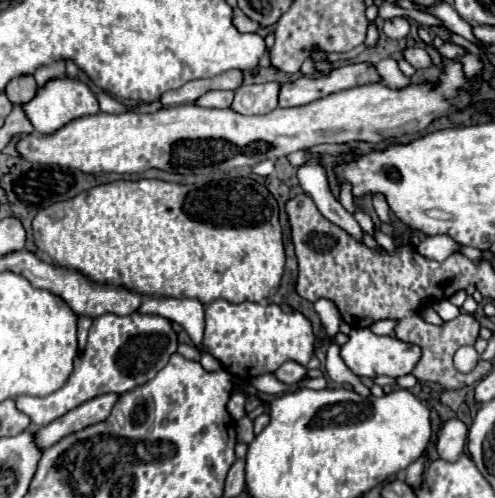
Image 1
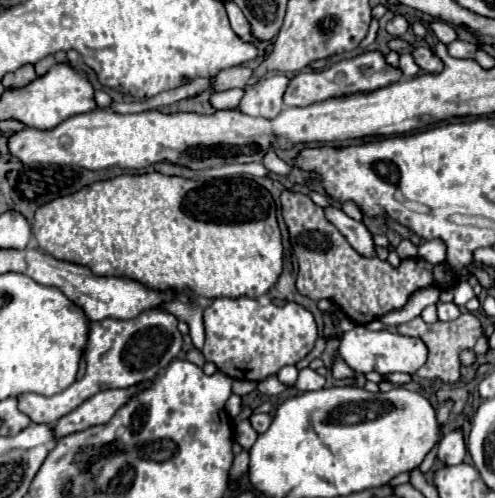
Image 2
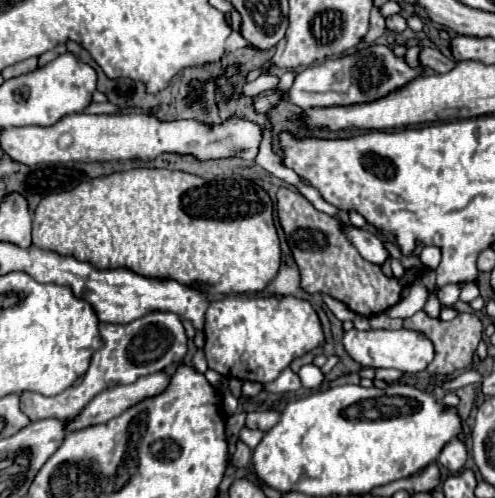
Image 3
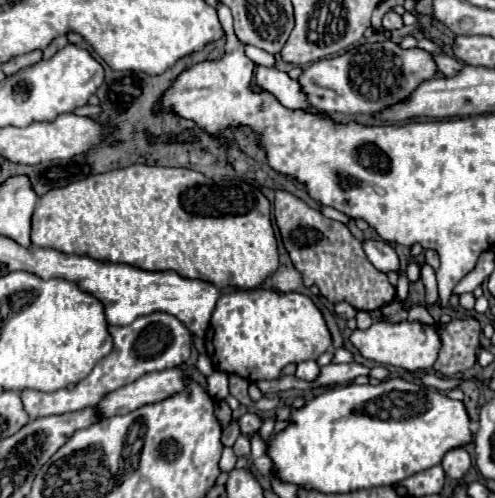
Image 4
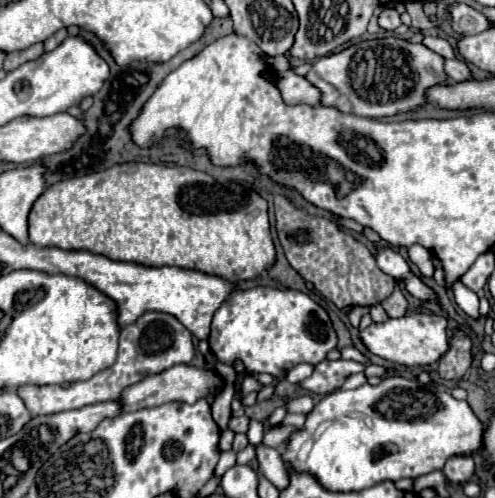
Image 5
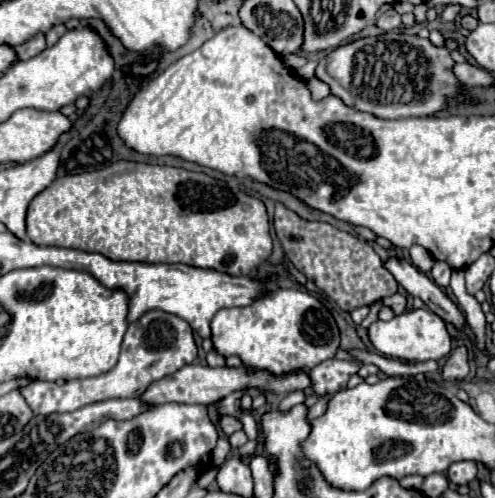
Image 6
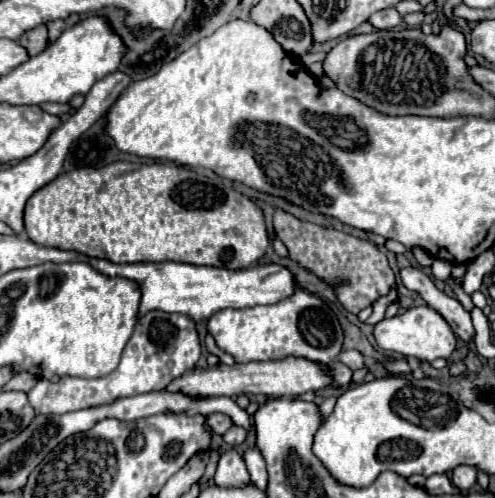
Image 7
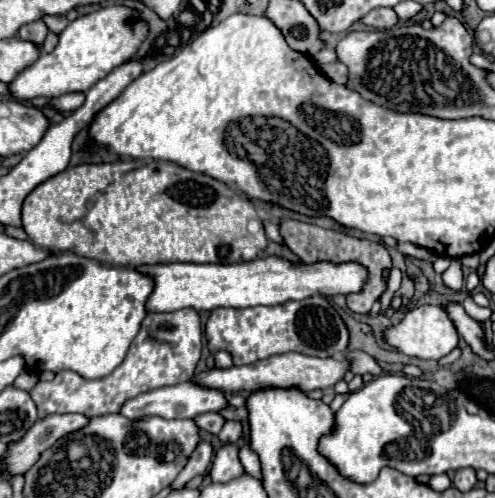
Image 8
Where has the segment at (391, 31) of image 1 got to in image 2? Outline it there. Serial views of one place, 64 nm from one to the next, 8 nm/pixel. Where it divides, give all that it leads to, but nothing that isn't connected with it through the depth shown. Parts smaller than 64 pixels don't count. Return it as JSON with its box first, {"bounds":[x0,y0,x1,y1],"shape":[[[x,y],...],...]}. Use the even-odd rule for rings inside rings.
{"bounds":[386,16,408,38],"shape":[[[394,16],[388,24],[386,24],[386,32],[390,34],[390,36],[394,36],[394,38],[398,38],[398,36],[402,36],[406,30],[408,30],[408,22],[406,22],[406,18],[404,16]]]}

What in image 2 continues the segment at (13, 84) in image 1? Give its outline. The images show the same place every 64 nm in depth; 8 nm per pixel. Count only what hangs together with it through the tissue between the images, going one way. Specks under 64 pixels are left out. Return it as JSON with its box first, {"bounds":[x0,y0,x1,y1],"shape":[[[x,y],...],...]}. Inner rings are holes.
{"bounds":[2,66,36,90],"shape":[[[28,66],[28,68],[20,68],[20,70],[4,76],[2,84],[6,90],[20,90],[20,88],[28,86],[32,80],[36,80],[36,74],[34,74],[34,68]]]}

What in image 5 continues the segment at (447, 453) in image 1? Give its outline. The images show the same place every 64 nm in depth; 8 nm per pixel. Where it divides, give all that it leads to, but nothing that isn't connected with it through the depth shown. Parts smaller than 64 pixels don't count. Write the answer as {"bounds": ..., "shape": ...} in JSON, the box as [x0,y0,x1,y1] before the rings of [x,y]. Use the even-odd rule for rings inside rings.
{"bounds":[442,456,474,482],"shape":[[[452,456],[444,464],[442,472],[450,482],[466,482],[474,474],[474,460],[470,456]]]}

